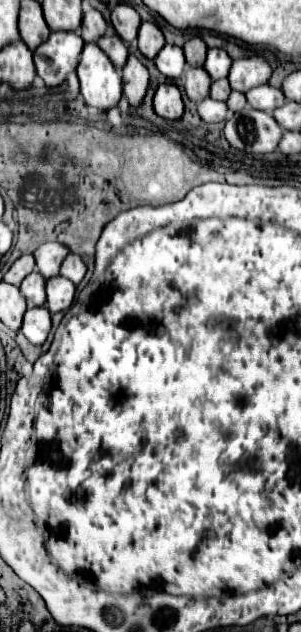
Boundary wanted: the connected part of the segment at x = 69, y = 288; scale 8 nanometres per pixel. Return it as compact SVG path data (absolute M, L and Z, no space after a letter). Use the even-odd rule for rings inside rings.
M51 277L47 279L47 301L45 307L49 309L49 313L59 313L71 307L75 297L75 285L71 281L67 281L65 277Z

